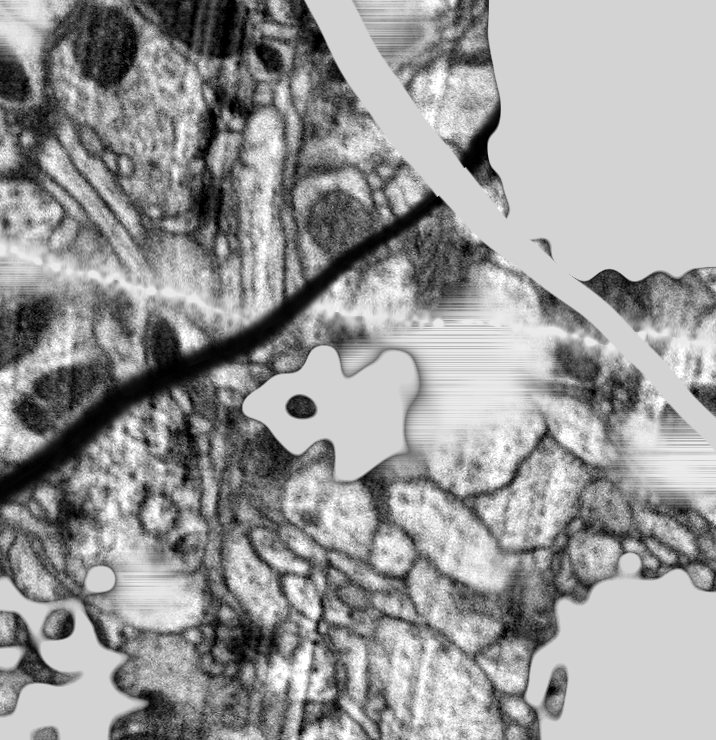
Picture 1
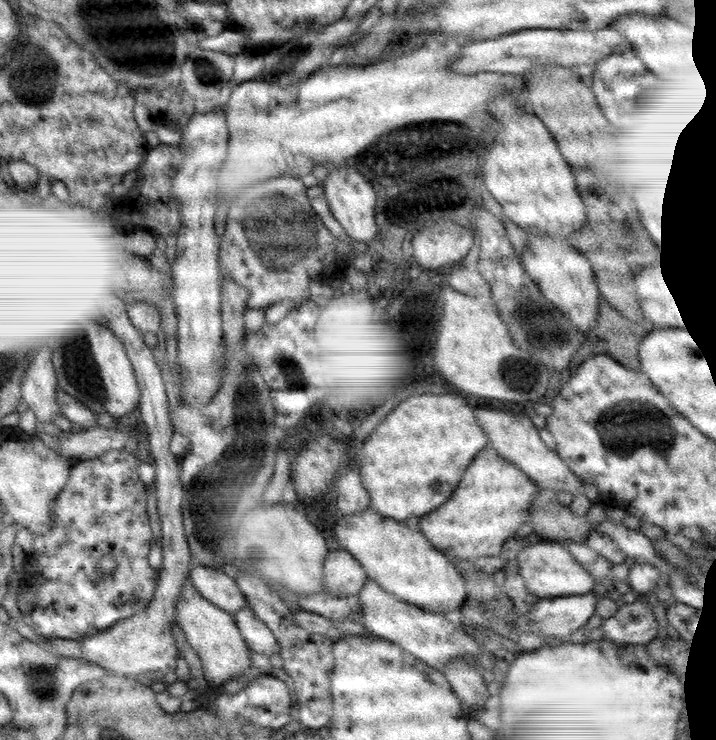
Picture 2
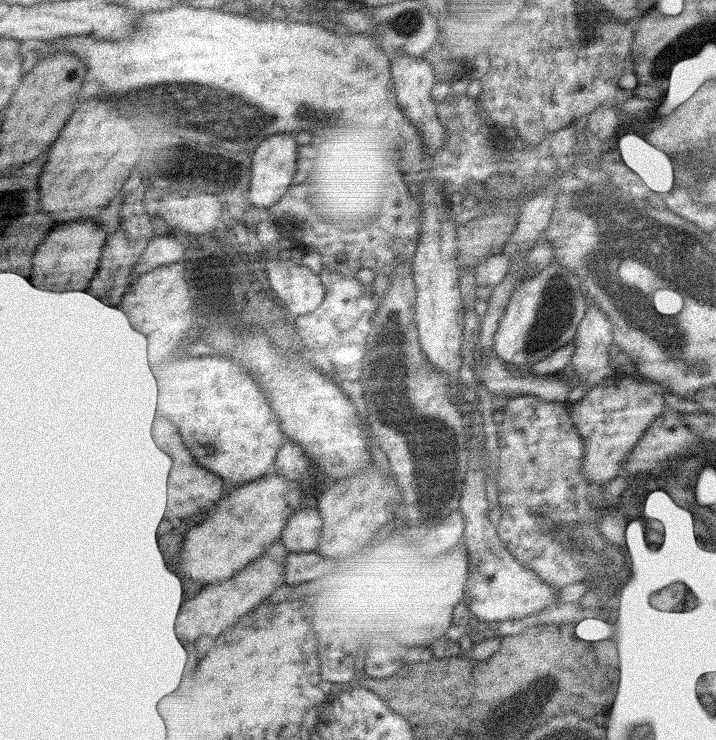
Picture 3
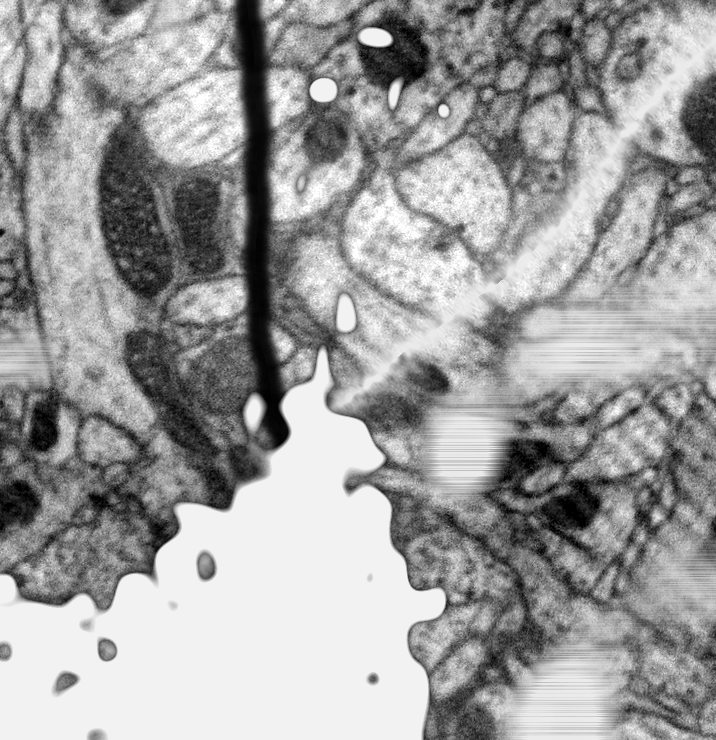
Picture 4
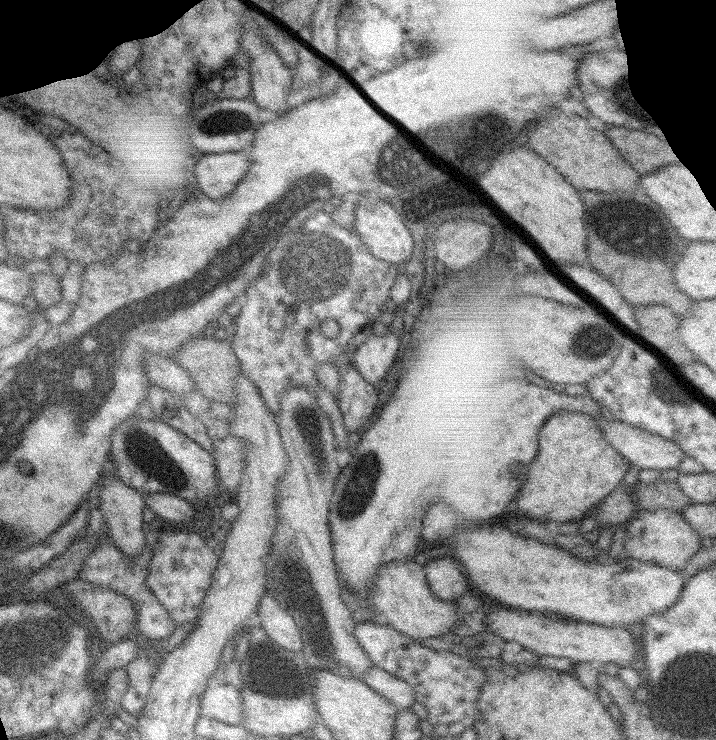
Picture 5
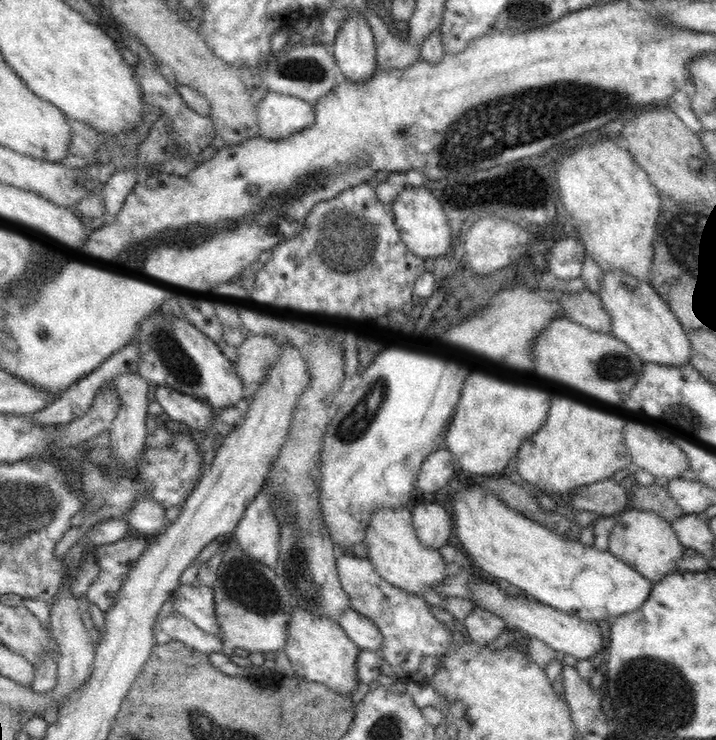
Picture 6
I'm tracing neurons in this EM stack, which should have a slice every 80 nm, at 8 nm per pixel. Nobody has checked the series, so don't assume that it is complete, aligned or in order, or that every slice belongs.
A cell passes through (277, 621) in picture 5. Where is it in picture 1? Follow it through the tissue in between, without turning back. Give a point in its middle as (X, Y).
(273, 553)

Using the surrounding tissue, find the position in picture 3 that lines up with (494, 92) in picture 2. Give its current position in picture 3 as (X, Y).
(127, 59)

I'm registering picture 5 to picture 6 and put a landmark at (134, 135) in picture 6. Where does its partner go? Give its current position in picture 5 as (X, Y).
(82, 218)

